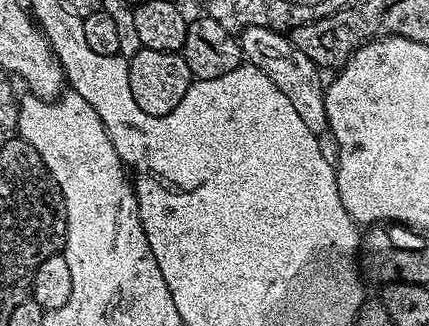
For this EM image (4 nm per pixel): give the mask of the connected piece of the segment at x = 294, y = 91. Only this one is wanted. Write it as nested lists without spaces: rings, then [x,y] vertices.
[[[246,27],[239,32],[238,38],[245,60],[262,73],[266,73],[266,77],[270,77],[270,81],[274,81],[274,85],[278,85],[278,89],[286,93],[290,107],[298,112],[302,121],[306,121],[306,129],[310,129],[318,137],[323,136],[328,131],[328,118],[324,100],[326,83],[325,80],[320,80],[321,68],[317,67],[314,61],[310,61],[306,53],[301,53],[287,34],[272,31],[269,27]]]

